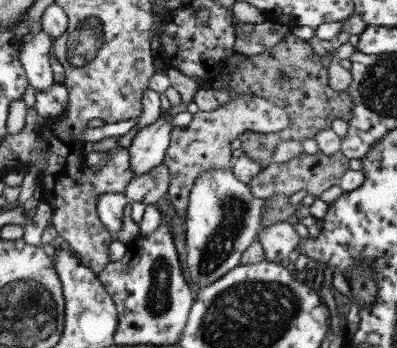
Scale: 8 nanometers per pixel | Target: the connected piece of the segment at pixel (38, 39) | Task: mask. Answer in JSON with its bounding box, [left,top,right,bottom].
[21,29,57,91]

